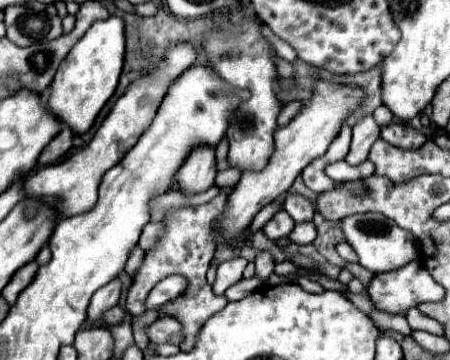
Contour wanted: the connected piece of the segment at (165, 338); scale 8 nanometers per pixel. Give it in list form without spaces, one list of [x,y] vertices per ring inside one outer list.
[[[158,318],[146,330],[146,336],[152,344],[180,344],[182,342],[182,326],[174,318]]]

